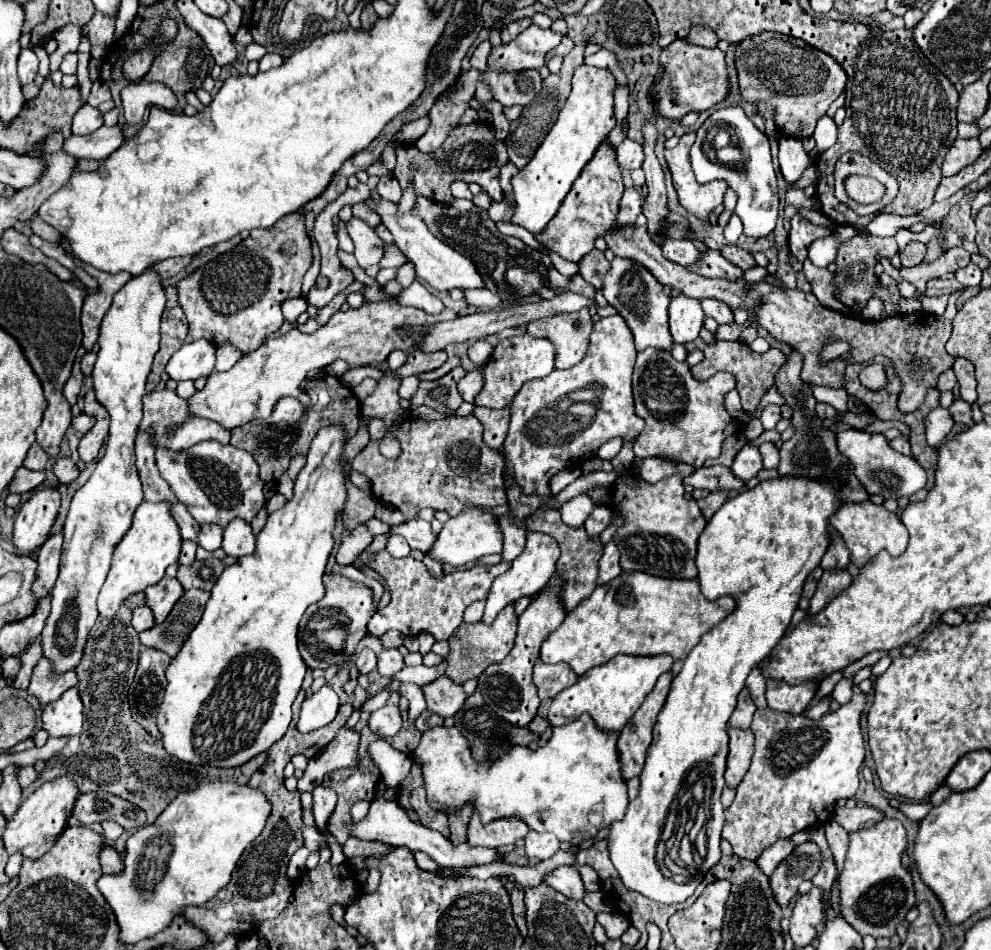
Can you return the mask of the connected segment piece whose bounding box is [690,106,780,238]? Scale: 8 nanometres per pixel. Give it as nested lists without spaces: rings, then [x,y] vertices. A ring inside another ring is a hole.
[[[728,106],[728,108],[716,110],[712,116],[706,118],[706,122],[698,128],[696,134],[698,134],[696,142],[690,148],[690,166],[692,166],[692,172],[696,176],[696,182],[698,184],[706,184],[706,182],[712,182],[712,180],[724,180],[738,196],[734,214],[742,220],[744,236],[750,236],[750,238],[768,236],[774,230],[774,226],[776,226],[778,204],[780,202],[778,202],[776,174],[774,174],[774,166],[772,166],[772,158],[770,158],[770,144],[768,144],[766,134],[760,132],[750,122],[750,118],[744,114],[744,110],[738,108],[738,106]],[[720,130],[726,130],[732,136],[738,138],[738,146],[742,148],[744,158],[746,158],[746,168],[744,170],[734,170],[732,166],[724,166],[724,164],[716,164],[716,162],[708,160],[710,142],[714,140],[714,136]]]

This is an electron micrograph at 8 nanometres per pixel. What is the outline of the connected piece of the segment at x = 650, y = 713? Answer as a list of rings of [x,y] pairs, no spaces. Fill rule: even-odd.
[[[666,672],[658,678],[654,690],[646,696],[644,704],[638,708],[638,712],[630,718],[630,722],[622,728],[618,736],[618,754],[620,754],[620,772],[622,778],[634,778],[642,772],[646,750],[652,742],[652,726],[658,716],[658,712],[664,706],[664,700],[668,696],[672,682],[672,674]]]

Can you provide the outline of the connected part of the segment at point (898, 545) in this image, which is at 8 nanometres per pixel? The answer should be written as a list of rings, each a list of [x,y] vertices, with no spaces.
[[[870,500],[866,502],[844,502],[834,514],[832,514],[832,520],[830,524],[840,532],[840,536],[844,538],[846,546],[852,550],[856,544],[864,546],[866,548],[866,556],[862,558],[856,558],[852,560],[854,564],[858,566],[864,566],[870,558],[874,558],[880,550],[888,550],[892,556],[898,556],[902,550],[906,550],[906,544],[908,544],[908,532],[904,528],[904,524],[900,522],[900,518],[886,510],[884,506],[878,506],[878,504],[872,504]]]

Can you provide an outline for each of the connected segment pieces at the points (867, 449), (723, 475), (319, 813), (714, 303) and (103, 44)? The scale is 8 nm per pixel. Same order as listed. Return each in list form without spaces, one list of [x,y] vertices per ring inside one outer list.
[[[844,430],[836,434],[836,446],[842,456],[848,458],[852,466],[852,474],[860,480],[868,494],[880,494],[884,498],[900,498],[910,496],[916,490],[926,486],[926,472],[924,468],[912,458],[898,454],[888,446],[888,440],[882,434],[862,432],[862,430]]]
[[[728,466],[698,468],[692,476],[684,478],[684,484],[692,484],[694,488],[708,488],[708,490],[742,490],[746,486],[746,482],[736,478]]]
[[[316,786],[312,790],[312,812],[314,812],[314,820],[318,824],[320,830],[326,828],[326,820],[330,816],[330,812],[334,810],[334,804],[336,804],[336,792],[332,788],[326,788],[326,786]]]
[[[706,298],[706,300],[700,300],[702,304],[702,310],[708,318],[714,318],[718,324],[728,324],[732,322],[732,310],[728,304],[720,302],[720,300],[712,300],[712,298]]]
[[[94,12],[94,16],[82,26],[82,34],[90,40],[90,56],[100,62],[106,48],[114,42],[114,18]]]

